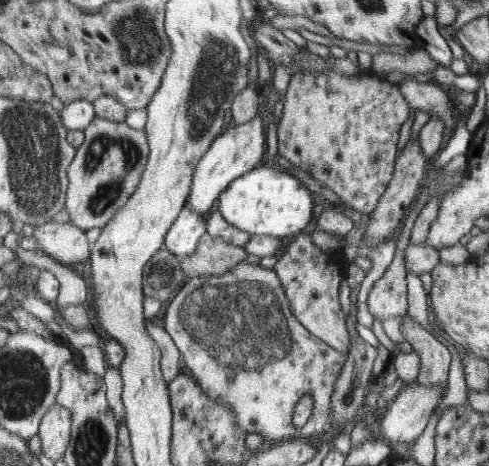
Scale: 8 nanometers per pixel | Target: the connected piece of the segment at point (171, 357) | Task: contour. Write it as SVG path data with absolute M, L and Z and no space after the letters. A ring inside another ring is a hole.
M146 319L147 332L161 349L162 372L167 382L171 382L180 373L182 356L174 339L166 329L156 326L151 319Z

